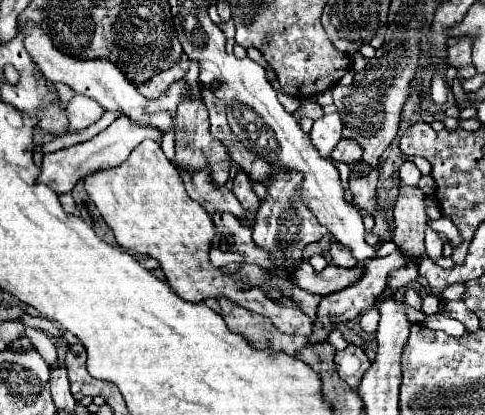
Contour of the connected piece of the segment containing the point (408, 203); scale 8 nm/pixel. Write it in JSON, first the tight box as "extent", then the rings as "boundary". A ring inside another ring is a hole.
{"extent":[393,185,425,255],"boundary":[[[403,185],[395,209],[395,231],[393,231],[393,243],[399,251],[405,251],[405,255],[425,255],[425,195],[419,187]]]}

